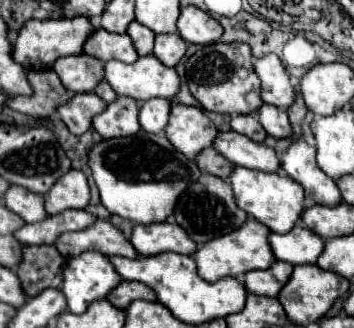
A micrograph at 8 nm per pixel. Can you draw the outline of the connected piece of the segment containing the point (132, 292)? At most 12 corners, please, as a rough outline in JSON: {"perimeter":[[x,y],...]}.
{"perimeter":[[121,282],[107,300],[127,308],[133,300],[155,302],[155,292],[141,282]]}

